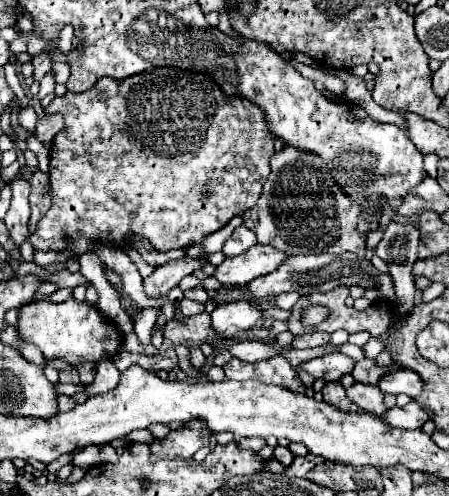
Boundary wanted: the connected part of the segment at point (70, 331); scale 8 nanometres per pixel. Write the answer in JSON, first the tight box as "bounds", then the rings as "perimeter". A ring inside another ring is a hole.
{"bounds":[19,300,125,366],"perimeter":[[[35,300],[19,310],[19,334],[25,342],[39,346],[43,356],[49,358],[63,358],[71,366],[81,366],[91,362],[97,366],[101,360],[115,356],[123,344],[125,334],[121,334],[119,326],[105,318],[101,310],[87,302],[65,300],[65,302],[51,302],[51,300]]]}

